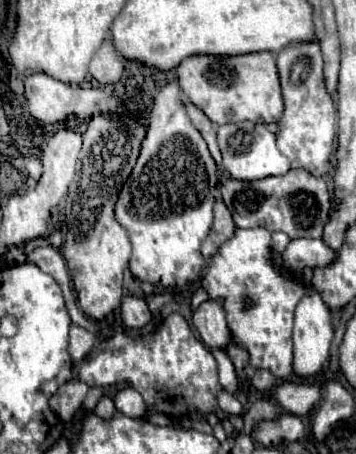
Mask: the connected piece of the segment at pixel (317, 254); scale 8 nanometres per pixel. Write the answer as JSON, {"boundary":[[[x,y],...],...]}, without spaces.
{"boundary":[[[292,239],[286,251],[282,253],[284,265],[292,271],[304,267],[328,267],[336,261],[336,251],[330,249],[322,239]]]}

